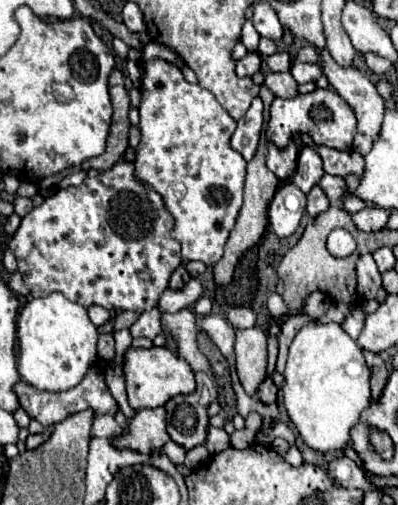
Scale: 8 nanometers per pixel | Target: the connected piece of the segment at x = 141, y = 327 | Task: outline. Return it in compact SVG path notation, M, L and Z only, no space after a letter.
M154 306L154 308L148 310L148 312L142 312L140 318L130 326L130 334L132 334L134 338L138 338L138 336L154 338L154 336L162 330L160 318L162 318L162 314L160 314L158 306Z

